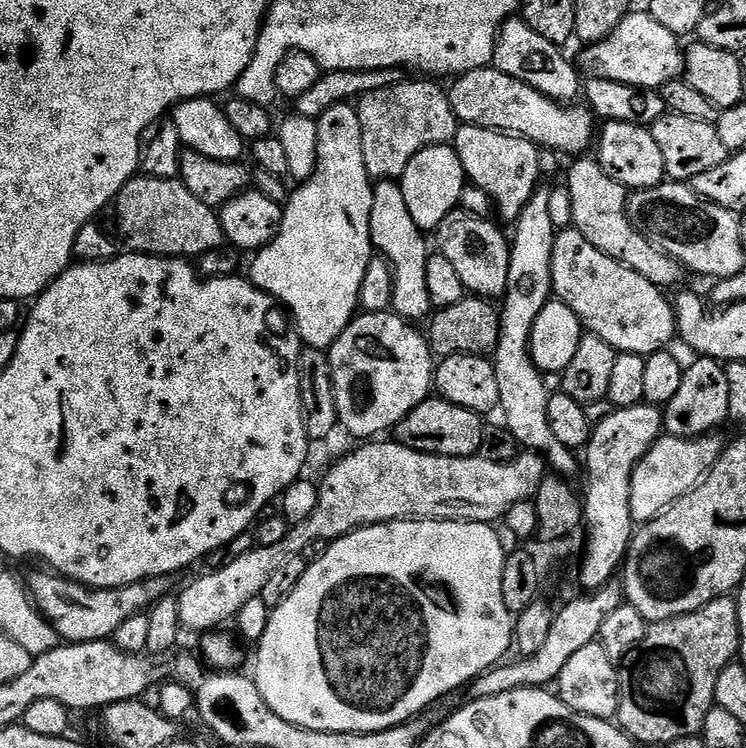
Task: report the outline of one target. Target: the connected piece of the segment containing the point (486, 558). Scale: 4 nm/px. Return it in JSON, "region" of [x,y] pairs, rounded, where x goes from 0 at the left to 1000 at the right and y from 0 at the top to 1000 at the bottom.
{"region":[[[524,695],[520,701],[497,701],[495,706],[481,706],[460,717],[457,722],[444,723],[436,731],[432,746],[413,755],[405,778],[370,813],[363,814],[357,845],[351,848],[343,868],[343,898],[340,908],[357,944],[405,971],[410,976],[428,979],[511,979],[531,973],[547,963],[562,959],[578,941],[588,939],[594,930],[611,925],[639,909],[647,898],[664,893],[677,881],[688,865],[688,820],[678,816],[673,805],[673,762],[678,731],[670,723],[660,701],[631,701],[629,695]]]}

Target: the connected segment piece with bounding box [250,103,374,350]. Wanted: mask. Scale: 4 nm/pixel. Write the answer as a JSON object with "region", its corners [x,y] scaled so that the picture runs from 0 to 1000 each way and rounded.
{"region":[[[471,138],[442,142],[424,167],[426,217],[421,233],[398,250],[402,251],[398,257],[395,253],[387,261],[386,271],[379,274],[378,307],[367,324],[342,338],[335,374],[385,413],[398,447],[412,464],[438,468],[479,421],[485,372],[491,372],[491,356],[501,345],[496,318],[501,242],[491,227],[491,211],[485,211],[485,163],[480,163],[477,144]]]}

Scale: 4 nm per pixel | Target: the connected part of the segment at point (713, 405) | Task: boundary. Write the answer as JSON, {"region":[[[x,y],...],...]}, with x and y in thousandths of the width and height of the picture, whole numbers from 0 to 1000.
{"region":[[[938,476],[928,488],[924,485],[918,491],[914,500],[914,516],[909,516],[903,532],[898,532],[898,537],[889,541],[890,578],[921,588],[958,579],[969,567],[977,566],[977,548],[979,516],[973,512],[971,487],[954,480],[953,476]]]}

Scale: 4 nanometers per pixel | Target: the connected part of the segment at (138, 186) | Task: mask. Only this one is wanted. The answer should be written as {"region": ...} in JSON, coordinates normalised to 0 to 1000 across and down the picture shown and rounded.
{"region":[[[184,233],[157,259],[154,298],[165,325],[178,338],[194,342],[267,345],[302,325],[295,290],[282,275],[265,270],[240,241],[218,241]]]}

